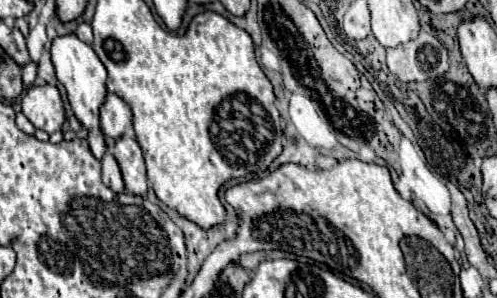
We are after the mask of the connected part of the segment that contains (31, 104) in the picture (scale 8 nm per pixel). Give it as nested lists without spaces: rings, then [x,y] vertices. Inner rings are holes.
[[[34,85],[22,97],[22,111],[36,129],[54,133],[64,123],[64,101],[54,85]]]

